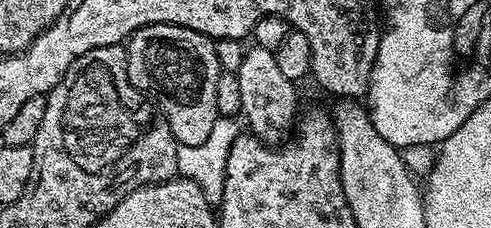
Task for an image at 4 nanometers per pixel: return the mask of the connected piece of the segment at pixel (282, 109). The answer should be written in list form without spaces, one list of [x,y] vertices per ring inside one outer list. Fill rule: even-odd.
[[[259,47],[249,48],[245,52],[242,67],[238,67],[236,78],[242,94],[240,113],[246,125],[248,120],[248,125],[252,128],[249,129],[251,136],[257,137],[266,145],[279,146],[293,132],[298,121],[297,86],[290,79],[286,79],[286,75],[282,75],[275,52]]]

